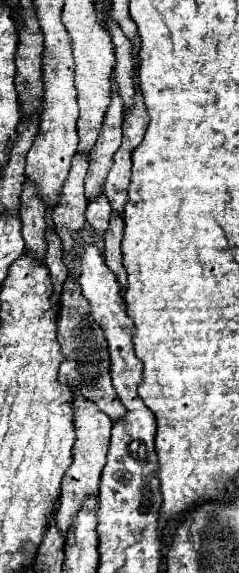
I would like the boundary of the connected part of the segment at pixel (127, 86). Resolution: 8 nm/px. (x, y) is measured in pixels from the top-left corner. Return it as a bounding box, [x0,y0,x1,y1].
[108,21,134,109]

